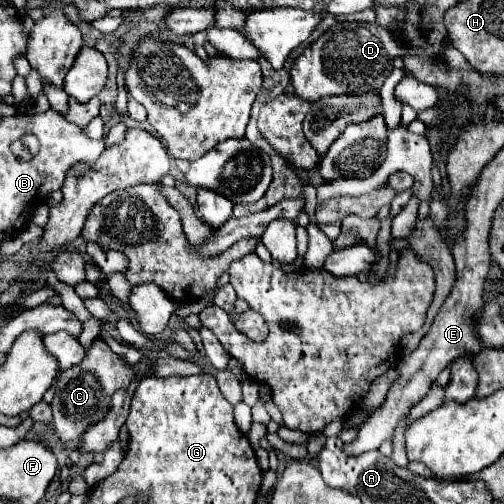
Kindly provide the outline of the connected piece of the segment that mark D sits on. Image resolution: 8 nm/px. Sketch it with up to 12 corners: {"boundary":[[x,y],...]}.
{"boundary":[[338,23],[294,61],[298,97],[362,95],[406,55],[378,23]]}

